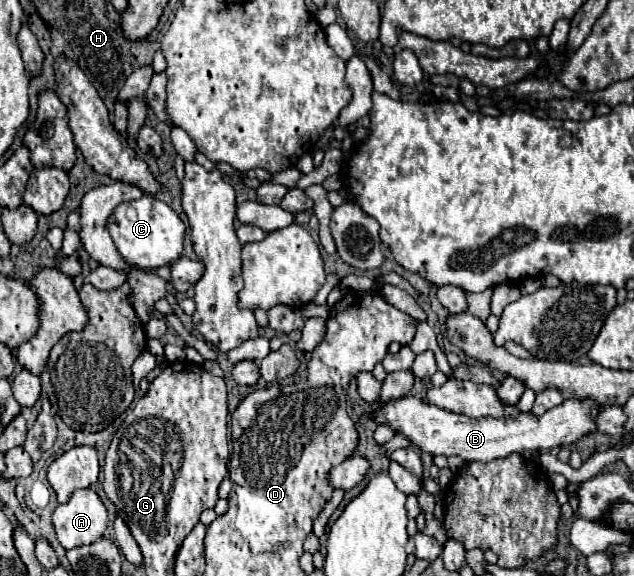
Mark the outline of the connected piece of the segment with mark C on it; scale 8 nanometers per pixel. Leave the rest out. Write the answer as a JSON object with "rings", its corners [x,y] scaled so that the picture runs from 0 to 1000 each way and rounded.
{"rings":[[[226,339],[222,345],[203,352],[191,352],[181,363],[178,384],[172,387],[172,405],[178,408],[178,418],[194,450],[213,457],[222,467],[248,467],[257,460],[270,460],[289,439],[292,387],[263,352],[235,339]]]}

